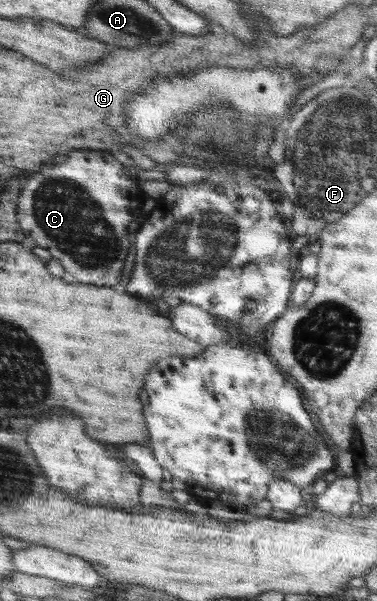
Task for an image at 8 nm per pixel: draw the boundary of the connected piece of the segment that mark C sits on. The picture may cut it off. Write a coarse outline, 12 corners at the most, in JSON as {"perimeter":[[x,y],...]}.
{"perimeter":[[109,150],[31,176],[16,217],[76,281],[114,288],[147,194]]}

